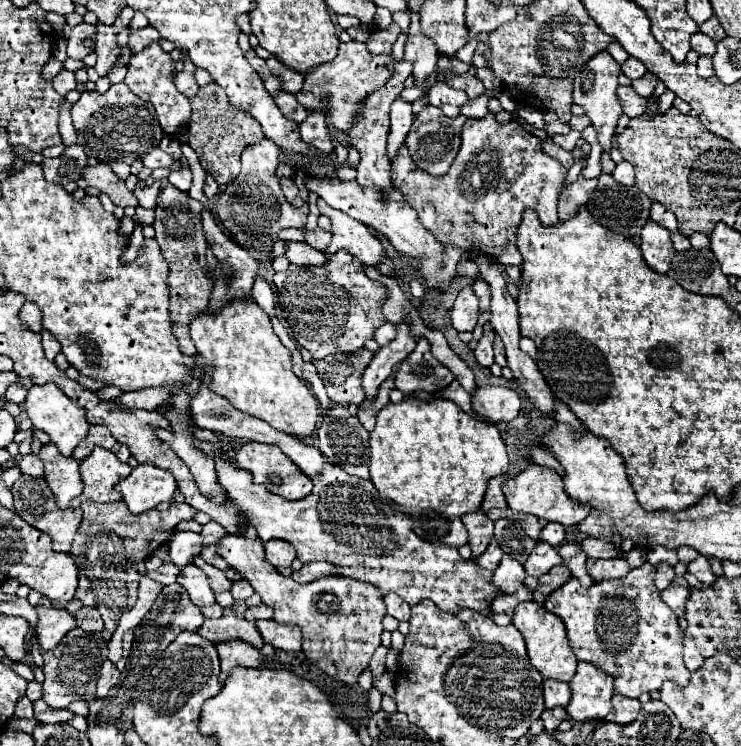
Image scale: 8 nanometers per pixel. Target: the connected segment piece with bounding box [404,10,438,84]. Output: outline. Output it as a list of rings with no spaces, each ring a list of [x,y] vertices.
[[[410,10],[410,26],[408,26],[406,36],[408,36],[408,40],[404,46],[404,58],[408,62],[412,62],[412,66],[414,66],[412,76],[414,76],[416,84],[422,84],[422,80],[428,78],[428,74],[436,70],[438,50],[436,50],[436,46],[432,46],[432,40],[426,38],[426,34],[422,34],[418,12]]]

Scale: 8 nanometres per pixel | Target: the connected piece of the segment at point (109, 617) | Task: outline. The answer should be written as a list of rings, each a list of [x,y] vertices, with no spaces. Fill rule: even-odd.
[[[98,608],[98,610],[100,610],[100,614],[102,614],[102,620],[104,620],[106,630],[114,632],[114,630],[116,630],[116,626],[118,626],[120,616],[122,616],[124,612],[118,612],[118,610],[108,610],[108,608]]]

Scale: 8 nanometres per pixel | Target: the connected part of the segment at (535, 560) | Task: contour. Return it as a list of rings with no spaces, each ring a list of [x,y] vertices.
[[[538,542],[536,548],[532,550],[530,558],[526,560],[524,570],[526,570],[528,576],[540,578],[542,574],[546,574],[548,570],[552,570],[554,566],[560,566],[560,564],[562,564],[562,558],[560,558],[560,554],[556,552],[556,548],[552,548],[552,546],[546,544],[546,542]]]

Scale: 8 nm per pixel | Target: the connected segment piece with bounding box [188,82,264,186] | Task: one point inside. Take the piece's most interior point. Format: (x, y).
(218, 132)

